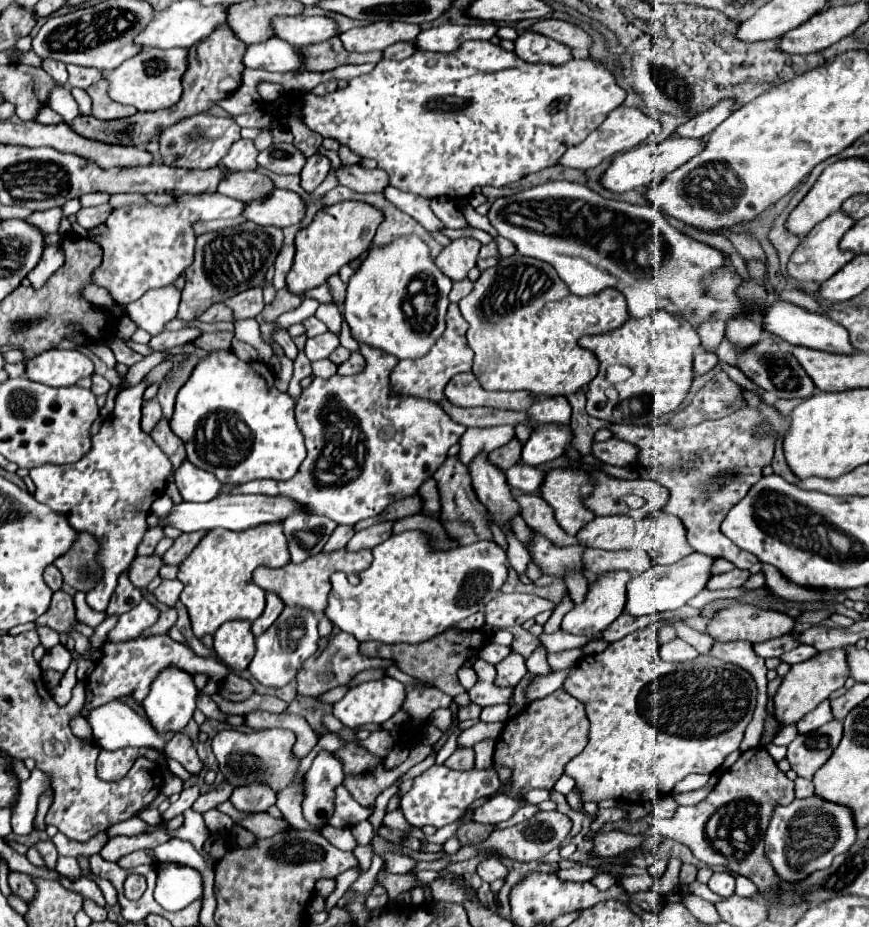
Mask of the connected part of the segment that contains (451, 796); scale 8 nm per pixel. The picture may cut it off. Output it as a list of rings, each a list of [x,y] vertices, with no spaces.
[[[445,765],[429,767],[425,773],[413,779],[413,785],[409,793],[401,797],[403,803],[403,815],[411,825],[433,825],[443,827],[447,823],[457,821],[473,801],[495,795],[501,787],[501,781],[497,777],[497,771],[491,769],[469,769],[469,771],[453,771]]]

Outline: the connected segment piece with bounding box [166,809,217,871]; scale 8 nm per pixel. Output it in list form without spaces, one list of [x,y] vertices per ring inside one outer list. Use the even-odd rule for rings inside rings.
[[[188,809],[183,813],[184,822],[181,827],[176,830],[166,830],[172,838],[182,839],[189,841],[193,844],[193,847],[203,855],[205,863],[215,871],[215,863],[217,859],[205,851],[205,840],[210,836],[210,831],[205,825],[203,816],[194,812],[192,809]]]

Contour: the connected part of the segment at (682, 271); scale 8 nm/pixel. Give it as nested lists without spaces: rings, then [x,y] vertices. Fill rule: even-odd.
[[[549,181],[527,191],[519,191],[517,195],[495,199],[487,219],[501,237],[513,241],[521,255],[551,263],[575,295],[593,295],[605,287],[619,289],[625,295],[633,317],[645,317],[655,309],[665,309],[669,313],[689,317],[689,321],[697,327],[707,319],[729,321],[741,311],[741,301],[735,293],[741,279],[733,267],[723,267],[725,261],[721,251],[679,233],[667,223],[663,213],[651,205],[631,205],[625,201],[605,199],[593,189],[571,181]]]

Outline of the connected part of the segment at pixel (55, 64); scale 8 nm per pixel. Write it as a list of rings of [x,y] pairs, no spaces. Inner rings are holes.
[[[41,61],[41,67],[43,67],[59,85],[65,85],[65,83],[67,83],[65,63],[61,63],[61,61]]]

